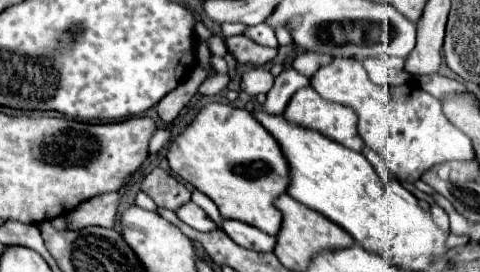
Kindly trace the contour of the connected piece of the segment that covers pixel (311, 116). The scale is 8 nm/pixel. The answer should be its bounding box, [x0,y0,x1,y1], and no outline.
[283,85,363,151]

